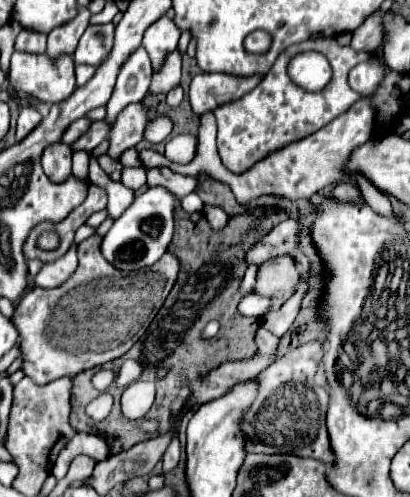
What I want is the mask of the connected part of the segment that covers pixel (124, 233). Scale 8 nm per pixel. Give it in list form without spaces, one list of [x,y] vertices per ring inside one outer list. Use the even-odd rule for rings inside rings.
[[[162,186],[148,188],[144,194],[138,194],[128,210],[114,220],[110,232],[104,236],[100,252],[104,258],[120,270],[140,270],[152,266],[168,250],[174,234],[174,210],[180,206],[180,198]]]

